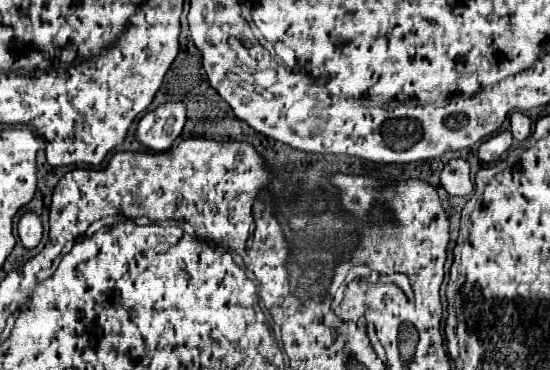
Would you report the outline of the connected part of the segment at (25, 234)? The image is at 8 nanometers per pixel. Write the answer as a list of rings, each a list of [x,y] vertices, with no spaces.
[[[26,212],[22,214],[20,222],[18,222],[18,236],[24,244],[24,248],[32,250],[40,244],[42,240],[42,222],[40,222],[40,216],[34,214],[34,212]]]

